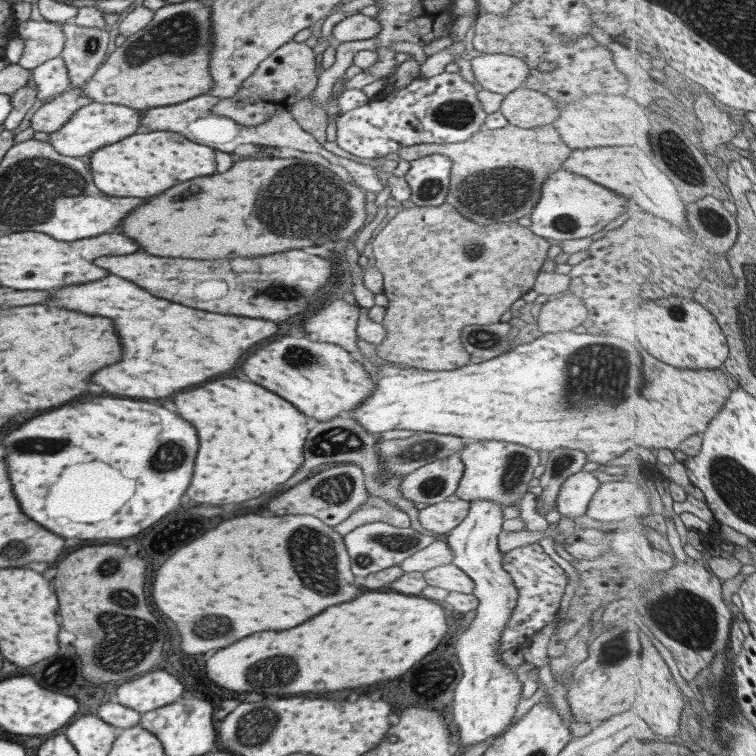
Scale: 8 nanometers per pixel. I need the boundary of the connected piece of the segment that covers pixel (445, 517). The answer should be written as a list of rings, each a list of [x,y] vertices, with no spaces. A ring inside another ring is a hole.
[[[458,498],[420,506],[418,520],[426,530],[442,535],[456,528],[466,518],[470,507],[469,501]]]

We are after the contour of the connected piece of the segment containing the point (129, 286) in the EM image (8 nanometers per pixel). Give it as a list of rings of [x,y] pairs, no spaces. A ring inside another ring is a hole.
[[[120,276],[62,288],[50,302],[60,302],[60,308],[78,310],[88,316],[98,314],[114,320],[116,332],[122,340],[122,362],[98,370],[92,382],[104,386],[110,394],[130,398],[164,398],[180,392],[182,388],[228,374],[242,362],[242,356],[250,348],[268,342],[268,336],[278,336],[278,326],[268,320],[220,316],[214,312],[186,308],[182,304],[156,298]]]

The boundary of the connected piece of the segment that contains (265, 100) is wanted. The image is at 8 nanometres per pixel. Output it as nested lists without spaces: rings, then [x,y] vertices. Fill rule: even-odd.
[[[293,40],[283,44],[258,65],[236,95],[214,103],[212,113],[227,116],[236,124],[260,126],[278,111],[290,111],[296,102],[309,97],[317,87],[318,73],[313,49],[304,42]]]

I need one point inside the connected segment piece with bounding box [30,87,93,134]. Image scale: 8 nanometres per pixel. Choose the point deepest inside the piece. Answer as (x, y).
(51, 116)

